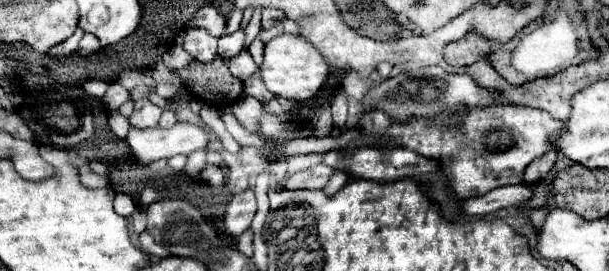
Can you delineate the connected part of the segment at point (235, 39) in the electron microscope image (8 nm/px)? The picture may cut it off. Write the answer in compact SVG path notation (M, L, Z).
M237 29L235 33L223 35L219 39L219 51L217 51L217 55L223 57L223 59L231 59L231 57L235 57L237 53L243 51L243 45L245 45L245 31Z

